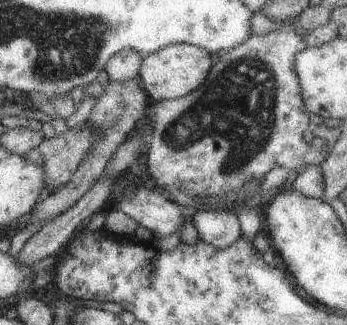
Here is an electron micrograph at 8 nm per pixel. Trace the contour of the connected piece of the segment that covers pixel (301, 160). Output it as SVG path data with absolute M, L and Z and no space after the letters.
M283 25L279 31L265 35L250 35L243 43L220 53L219 60L210 64L207 77L193 91L172 100L149 102L145 115L151 133L147 138L149 147L145 161L157 189L177 189L198 198L213 193L224 196L223 193L261 179L273 167L285 167L293 175L297 167L319 166L326 154L323 148L313 149L302 139L302 132L310 123L293 71L295 53L306 46L304 36L301 29L293 25Z

